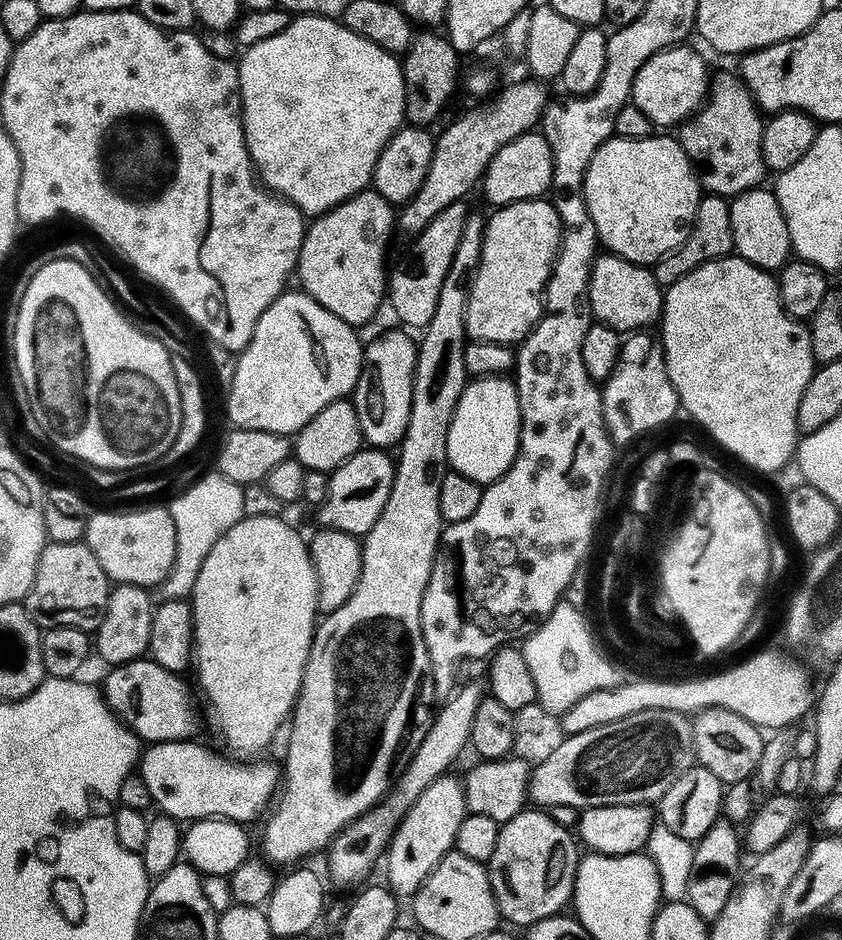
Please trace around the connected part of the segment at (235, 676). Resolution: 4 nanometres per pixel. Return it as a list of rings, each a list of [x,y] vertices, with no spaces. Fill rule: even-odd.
[[[248,514],[248,515],[245,515],[245,516],[244,516],[244,518],[243,518],[243,519],[240,519],[240,521],[239,521],[239,522],[237,522],[237,524],[236,524],[236,525],[234,525],[234,526],[231,526],[231,527],[230,527],[230,529],[228,529],[228,530],[226,530],[226,532],[225,532],[225,533],[224,533],[224,534],[222,534],[222,535],[221,535],[221,537],[220,537],[220,538],[218,538],[218,542],[216,542],[216,543],[214,543],[214,548],[213,548],[213,549],[212,549],[212,550],[210,550],[210,554],[207,554],[207,555],[206,555],[206,558],[205,558],[205,561],[204,561],[204,562],[202,562],[202,566],[201,566],[201,570],[199,570],[199,571],[198,571],[198,576],[197,576],[197,581],[196,581],[196,582],[194,582],[194,586],[193,586],[193,587],[192,587],[192,594],[191,594],[191,597],[190,597],[190,611],[191,611],[191,613],[192,613],[192,642],[193,642],[193,645],[194,645],[194,672],[195,672],[195,668],[196,668],[196,680],[197,680],[197,681],[196,681],[196,680],[195,680],[195,683],[196,683],[196,684],[197,684],[197,685],[198,685],[198,688],[199,688],[199,684],[198,684],[198,683],[200,683],[200,688],[201,688],[201,690],[202,690],[202,691],[204,691],[204,696],[205,696],[205,698],[206,698],[206,699],[208,699],[208,704],[209,704],[209,706],[210,706],[210,707],[211,707],[211,708],[212,708],[212,716],[213,716],[213,718],[214,718],[214,719],[215,719],[215,721],[214,721],[214,722],[213,722],[213,724],[212,724],[212,728],[213,728],[213,730],[214,730],[214,731],[216,731],[216,732],[217,732],[217,734],[218,734],[218,735],[220,735],[220,740],[221,740],[221,742],[222,742],[222,743],[224,743],[224,744],[225,744],[225,746],[226,746],[226,747],[228,747],[228,748],[229,748],[229,750],[228,750],[228,749],[227,749],[227,751],[228,751],[228,752],[229,752],[229,753],[232,753],[232,754],[235,754],[235,755],[236,755],[236,756],[237,756],[237,757],[240,757],[240,758],[256,758],[256,757],[259,757],[259,756],[256,756],[256,755],[258,755],[258,754],[259,754],[259,752],[260,752],[260,751],[262,751],[262,750],[263,750],[263,748],[264,748],[264,747],[266,747],[266,746],[267,746],[267,744],[268,744],[268,743],[270,743],[270,742],[271,742],[271,740],[272,740],[272,739],[274,739],[274,738],[275,738],[275,736],[276,736],[276,731],[278,731],[278,730],[279,730],[279,728],[280,728],[280,727],[282,727],[282,726],[283,726],[283,724],[284,724],[284,727],[285,727],[285,724],[286,724],[286,721],[287,721],[287,720],[288,720],[288,719],[289,719],[289,717],[291,717],[291,714],[292,714],[292,710],[293,710],[293,708],[295,708],[295,707],[296,707],[296,697],[297,697],[297,696],[299,696],[299,694],[300,694],[300,683],[301,683],[301,682],[302,682],[302,674],[303,674],[303,673],[304,673],[304,667],[305,667],[305,666],[306,666],[306,662],[307,662],[307,661],[308,661],[308,655],[309,655],[309,654],[310,654],[310,646],[311,646],[311,645],[312,645],[312,635],[314,635],[314,633],[316,633],[316,625],[317,625],[317,623],[318,623],[318,582],[317,582],[317,581],[316,581],[316,575],[315,575],[315,574],[314,574],[314,566],[313,566],[313,565],[312,565],[312,559],[311,559],[311,558],[310,558],[310,554],[309,554],[309,553],[308,553],[308,546],[307,546],[307,543],[306,543],[306,540],[305,540],[305,537],[303,537],[303,538],[302,538],[302,537],[300,537],[300,536],[299,536],[299,534],[298,534],[298,533],[296,533],[296,532],[295,532],[295,530],[294,530],[294,529],[292,529],[292,528],[291,528],[291,526],[290,526],[290,525],[288,525],[288,524],[287,524],[287,522],[286,522],[286,521],[284,521],[284,520],[279,520],[279,518],[278,518],[278,517],[276,517],[276,516],[251,516],[251,514]]]

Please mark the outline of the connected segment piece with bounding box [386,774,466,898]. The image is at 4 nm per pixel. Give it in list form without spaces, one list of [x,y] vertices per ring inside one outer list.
[[[452,774],[440,776],[426,786],[421,796],[409,808],[404,819],[392,833],[386,851],[388,860],[387,887],[397,897],[411,897],[424,884],[424,880],[436,869],[442,857],[453,851],[458,834],[466,815],[464,806],[464,785]]]

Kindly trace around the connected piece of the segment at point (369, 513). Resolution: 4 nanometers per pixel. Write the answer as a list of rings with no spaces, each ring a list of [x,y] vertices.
[[[368,446],[356,452],[343,466],[329,475],[328,493],[318,506],[319,523],[323,527],[363,538],[370,526],[378,522],[378,514],[382,514],[382,506],[386,506],[386,498],[390,498],[395,473],[393,457],[387,451]]]

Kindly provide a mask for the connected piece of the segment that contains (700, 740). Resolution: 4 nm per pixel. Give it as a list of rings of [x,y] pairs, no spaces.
[[[718,707],[702,709],[691,717],[691,721],[696,760],[703,768],[714,773],[725,786],[748,780],[755,773],[766,745],[766,740],[760,737],[760,728],[736,713]]]

